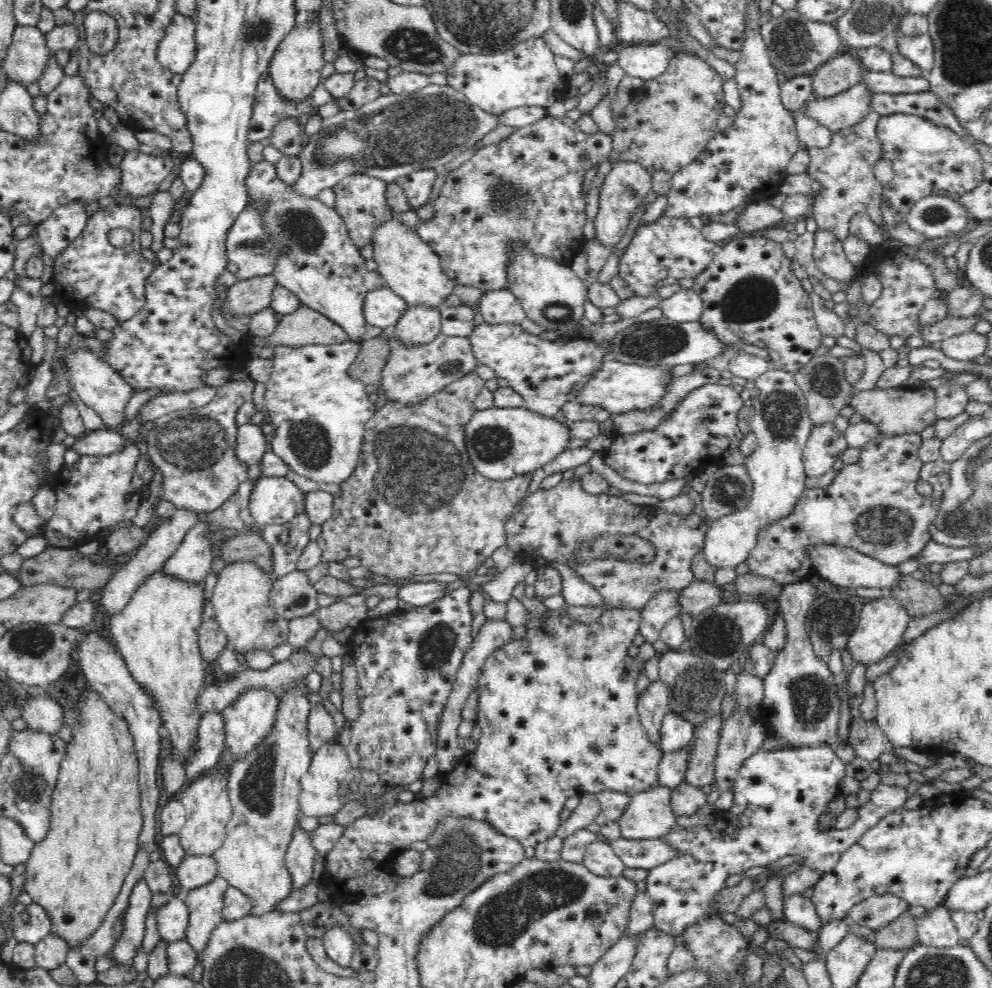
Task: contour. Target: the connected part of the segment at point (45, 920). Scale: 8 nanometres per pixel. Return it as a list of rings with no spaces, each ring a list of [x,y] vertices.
[[[32,903],[26,907],[19,907],[28,914],[28,920],[13,929],[13,937],[20,943],[36,945],[51,933],[51,918],[42,906]]]

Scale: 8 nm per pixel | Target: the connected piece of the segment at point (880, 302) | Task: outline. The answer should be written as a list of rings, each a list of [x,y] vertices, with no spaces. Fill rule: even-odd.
[[[873,245],[864,260],[869,274],[878,275],[883,285],[883,294],[868,307],[870,317],[862,325],[875,327],[886,337],[902,337],[904,341],[919,335],[919,315],[926,304],[934,299],[937,291],[935,276],[930,267],[904,251],[894,251],[880,245]]]

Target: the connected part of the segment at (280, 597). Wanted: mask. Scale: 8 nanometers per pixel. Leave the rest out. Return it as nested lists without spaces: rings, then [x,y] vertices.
[[[296,569],[274,580],[270,591],[270,605],[287,621],[313,614],[318,610],[318,591],[310,584],[305,572]]]

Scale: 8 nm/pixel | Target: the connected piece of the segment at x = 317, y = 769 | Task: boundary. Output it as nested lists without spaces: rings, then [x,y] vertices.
[[[337,741],[326,742],[313,754],[308,774],[301,779],[299,807],[301,814],[318,819],[320,825],[335,823],[334,816],[345,799],[340,797],[340,784],[350,778],[352,764],[344,747]]]

